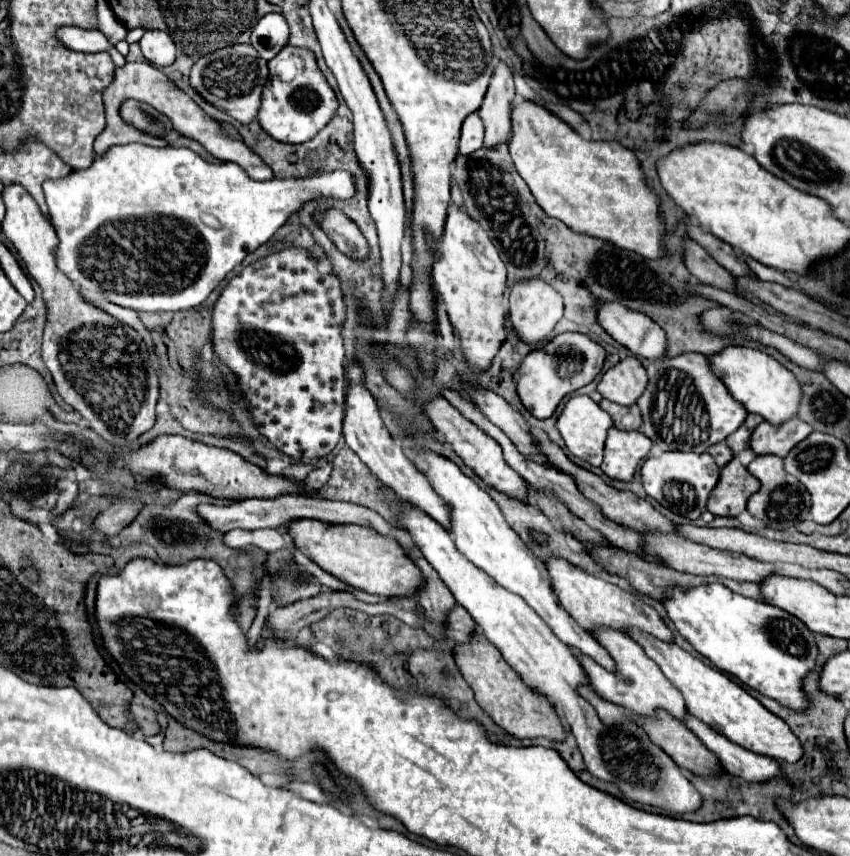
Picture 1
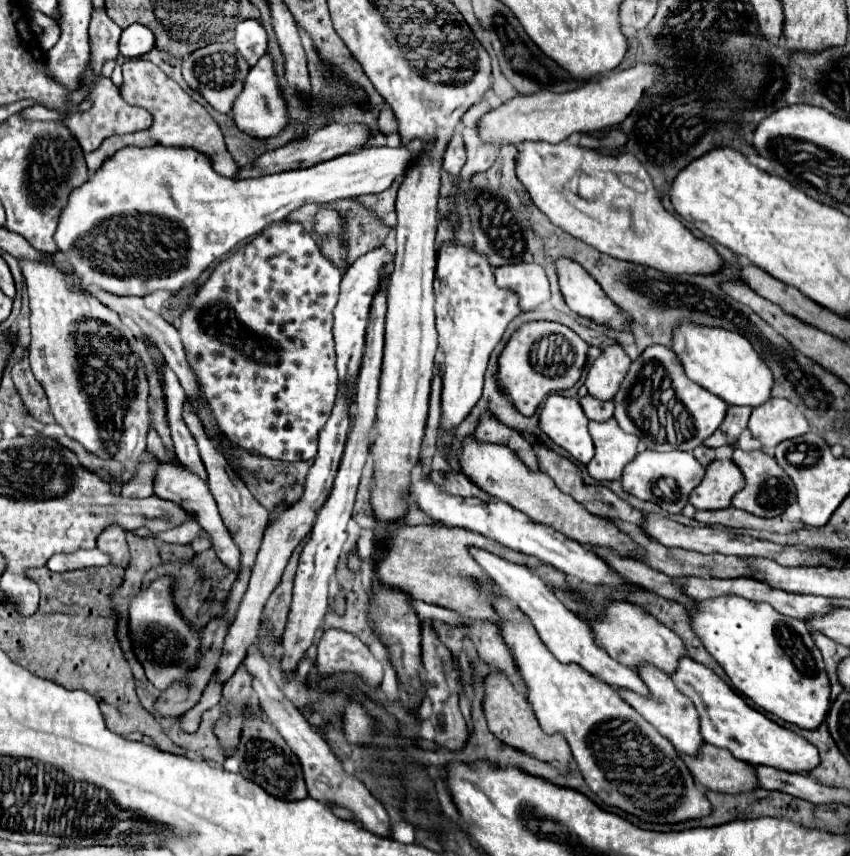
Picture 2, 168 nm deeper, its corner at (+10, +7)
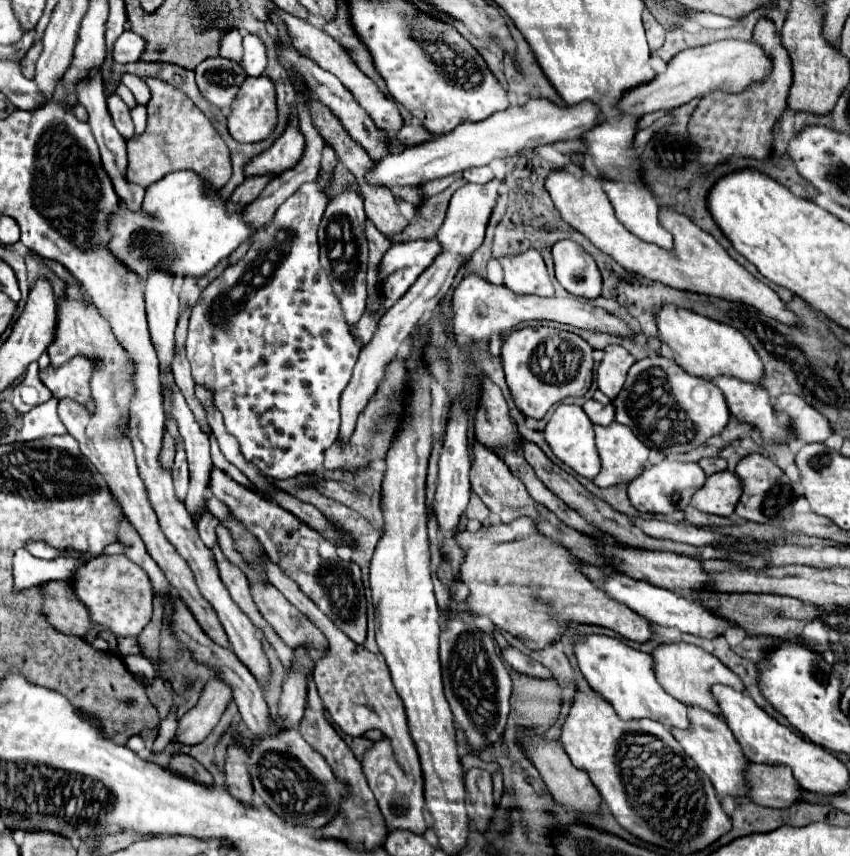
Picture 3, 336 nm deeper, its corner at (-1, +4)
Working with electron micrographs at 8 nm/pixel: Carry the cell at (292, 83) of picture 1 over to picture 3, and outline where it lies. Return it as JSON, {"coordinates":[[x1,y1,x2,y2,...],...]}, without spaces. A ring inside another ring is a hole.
{"coordinates":[[267,75,249,77,233,101,227,119,229,133,239,143,257,143,267,139,277,127,277,95]]}

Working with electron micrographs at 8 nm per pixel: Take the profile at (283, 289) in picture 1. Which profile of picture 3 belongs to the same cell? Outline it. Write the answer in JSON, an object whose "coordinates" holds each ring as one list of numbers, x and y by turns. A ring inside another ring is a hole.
{"coordinates":[[323,149,323,159,321,159,321,177,323,179,315,181,315,183,301,185,301,189,297,193,293,193,293,197,289,197,277,209,269,227,263,227,255,233,247,255,241,261,237,261,235,265,229,265,215,281,209,283,207,289,203,289,199,305,193,307,193,313,191,313,191,319,189,319,187,359,191,363,193,379,199,385,205,385,213,393,215,407,223,413,225,427,239,441,241,453,245,455,245,459,255,463,261,469,261,473,271,477,271,479,289,479,289,477,295,477,295,475,307,475,307,473,315,473,315,471,323,469,325,449,329,449,329,445,335,443,337,433,339,433,339,395,347,387,351,373,353,373,353,367,355,367,355,361,357,361,357,355,361,351,361,347,351,337,349,327,345,325,345,317,341,313,341,303,337,301,337,295,333,293,333,287,329,285,329,277,321,269,321,263,319,263,317,227,319,227,319,221,321,221,323,211,327,207,327,197,323,195,323,183,331,175,333,167,335,167,333,149]]}

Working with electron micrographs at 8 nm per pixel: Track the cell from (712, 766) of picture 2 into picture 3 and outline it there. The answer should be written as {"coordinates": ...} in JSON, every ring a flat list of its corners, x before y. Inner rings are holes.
{"coordinates":[[749,763,749,801,763,807,785,809,799,801,799,783,785,765]]}

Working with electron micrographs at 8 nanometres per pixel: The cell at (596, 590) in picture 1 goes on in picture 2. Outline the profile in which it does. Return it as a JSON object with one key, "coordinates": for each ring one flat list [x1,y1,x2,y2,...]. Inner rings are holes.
{"coordinates":[[610,602,606,608,606,616,602,620,590,622,590,626,596,634,596,642,602,644,602,648,610,656,634,670,638,670,642,664,652,664,670,676,676,672,680,658,688,656,684,642,670,628,666,628,656,618,630,602]]}

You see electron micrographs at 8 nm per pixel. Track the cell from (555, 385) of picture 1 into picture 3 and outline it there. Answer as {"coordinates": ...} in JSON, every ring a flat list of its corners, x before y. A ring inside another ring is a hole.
{"coordinates":[[523,327,513,331,501,349,507,385,519,411,533,419,543,419,557,401,581,397,593,379,593,347,571,331,551,327]]}

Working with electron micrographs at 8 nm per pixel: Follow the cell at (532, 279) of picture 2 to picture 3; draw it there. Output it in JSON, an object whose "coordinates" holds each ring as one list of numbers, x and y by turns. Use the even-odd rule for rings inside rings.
{"coordinates":[[529,249,527,253,521,253,521,255,501,257,499,263,505,273,505,285,511,291,535,293,535,295,543,295,543,297,555,295,545,261,537,251]]}

